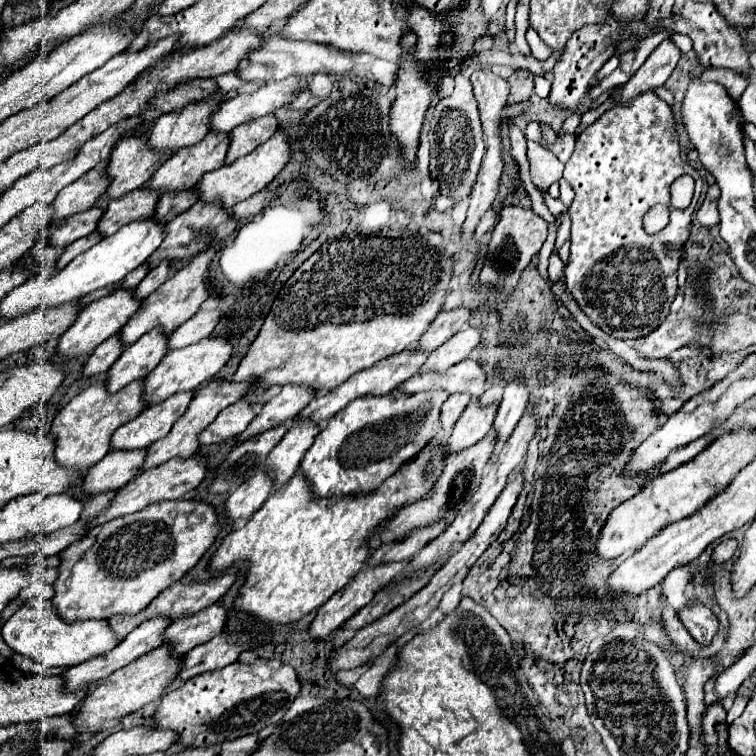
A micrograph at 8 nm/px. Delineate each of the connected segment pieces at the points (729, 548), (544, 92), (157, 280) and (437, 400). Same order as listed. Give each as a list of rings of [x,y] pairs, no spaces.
[[[724,539],[716,545],[716,549],[712,551],[712,557],[710,557],[710,565],[716,563],[716,565],[722,565],[726,561],[730,561],[734,557],[734,551],[738,547],[738,541],[736,539]]]
[[[534,77],[534,91],[540,98],[547,98],[551,90],[551,82],[545,77]]]
[[[164,261],[164,263],[160,263],[156,269],[152,269],[142,281],[140,281],[140,285],[134,289],[134,299],[146,299],[150,293],[154,293],[166,279],[168,279],[168,261]]]
[[[426,391],[416,395],[388,393],[352,401],[318,431],[300,463],[300,473],[306,477],[312,491],[324,491],[324,499],[376,491],[402,463],[412,459],[440,433],[438,417],[446,399],[448,393],[444,391]]]

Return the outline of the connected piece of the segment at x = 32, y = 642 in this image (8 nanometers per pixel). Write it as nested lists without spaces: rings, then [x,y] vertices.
[[[32,599],[26,601],[2,627],[2,637],[6,645],[24,657],[34,659],[42,667],[72,667],[84,663],[92,657],[104,655],[118,645],[116,635],[108,629],[106,621],[62,621],[50,601]]]

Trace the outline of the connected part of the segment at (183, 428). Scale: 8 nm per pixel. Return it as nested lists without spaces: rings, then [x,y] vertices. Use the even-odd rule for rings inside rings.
[[[226,379],[206,383],[206,385],[196,393],[196,397],[194,397],[192,403],[188,405],[186,413],[174,423],[174,427],[172,427],[172,431],[168,433],[168,437],[164,437],[164,439],[152,443],[150,447],[146,447],[146,457],[144,457],[142,471],[152,469],[152,467],[156,467],[156,465],[162,465],[162,463],[166,463],[168,459],[188,459],[188,457],[192,457],[192,455],[196,453],[196,449],[198,449],[198,433],[200,433],[202,429],[206,429],[208,423],[212,423],[212,421],[216,419],[216,415],[218,415],[224,407],[228,407],[228,405],[240,401],[240,397],[246,393],[246,389],[248,389],[246,383],[232,383],[232,381],[226,381]]]

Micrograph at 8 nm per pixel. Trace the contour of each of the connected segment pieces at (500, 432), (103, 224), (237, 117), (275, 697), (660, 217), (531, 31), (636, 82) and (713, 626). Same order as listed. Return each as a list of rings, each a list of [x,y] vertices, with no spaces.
[[[512,381],[504,389],[504,397],[498,405],[498,413],[494,419],[494,431],[496,431],[496,451],[506,443],[508,435],[512,435],[516,423],[524,415],[524,407],[528,403],[528,389],[520,381]]]
[[[140,187],[120,199],[112,199],[108,203],[96,231],[100,231],[100,237],[108,237],[116,233],[120,227],[136,221],[136,219],[148,219],[154,215],[154,207],[158,201],[156,191],[146,191],[146,187]]]
[[[284,79],[280,83],[264,83],[258,91],[236,95],[222,101],[210,115],[212,133],[230,133],[234,127],[272,113],[274,109],[290,103],[296,95],[300,79]]]
[[[258,659],[256,663],[250,665],[236,661],[222,669],[200,673],[184,681],[178,689],[162,697],[158,709],[148,719],[152,719],[154,729],[172,729],[174,733],[178,733],[176,745],[180,747],[210,747],[210,745],[220,747],[224,741],[234,739],[234,729],[236,729],[236,737],[242,737],[242,735],[258,733],[266,725],[278,723],[286,713],[286,709],[290,707],[290,703],[294,701],[294,697],[298,695],[298,691],[300,691],[300,683],[294,669],[282,661]]]
[[[654,205],[644,215],[644,229],[650,234],[658,233],[669,223],[670,207],[667,205]]]
[[[530,25],[528,31],[526,31],[526,39],[528,39],[528,45],[532,47],[532,55],[538,59],[538,61],[546,61],[548,57],[552,55],[552,49],[540,39],[538,31]]]
[[[670,39],[662,41],[652,51],[652,55],[644,61],[644,65],[630,77],[628,83],[614,87],[614,91],[610,93],[610,99],[616,105],[628,105],[632,99],[636,99],[636,95],[648,89],[662,87],[670,77],[670,73],[674,71],[678,59],[680,59],[678,47]]]
[[[692,599],[690,605],[682,607],[678,611],[682,625],[688,629],[688,633],[700,643],[700,645],[710,645],[714,633],[718,631],[720,623],[716,619],[716,615],[710,611],[710,607],[706,607],[704,603],[700,603],[698,599]]]

